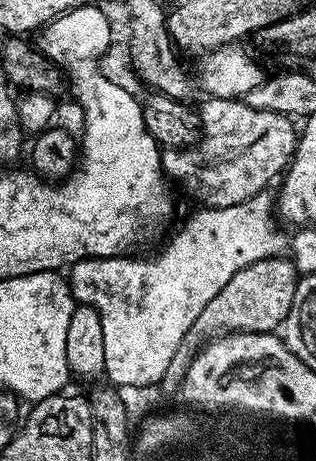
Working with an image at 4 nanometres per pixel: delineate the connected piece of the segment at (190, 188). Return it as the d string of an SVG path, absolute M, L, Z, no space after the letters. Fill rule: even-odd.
M240 99L205 100L198 107L202 128L199 143L181 151L167 148L161 154L160 166L173 184L176 182L190 198L197 199L201 208L238 205L265 190L267 183L287 168L296 152L298 127L287 115L251 108Z

